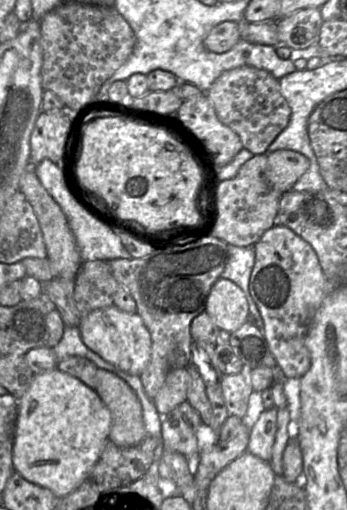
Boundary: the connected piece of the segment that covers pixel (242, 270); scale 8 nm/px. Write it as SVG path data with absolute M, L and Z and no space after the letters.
M230 245L229 259L221 277L233 281L243 290L249 305L249 315L254 319L254 325L263 332L264 323L249 290L254 264L254 247Z

